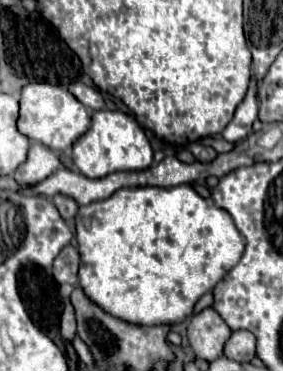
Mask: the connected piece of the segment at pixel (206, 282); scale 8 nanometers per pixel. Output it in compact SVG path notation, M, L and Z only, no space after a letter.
M189 185L119 189L109 199L79 207L75 231L79 235L77 241L81 239L79 285L85 295L113 317L135 325L175 325L191 317L197 299L209 293L237 265L243 253L243 237L231 215L215 207L211 199L199 197Z

